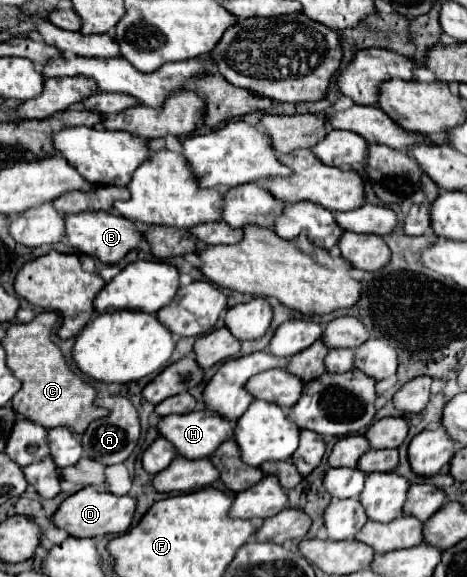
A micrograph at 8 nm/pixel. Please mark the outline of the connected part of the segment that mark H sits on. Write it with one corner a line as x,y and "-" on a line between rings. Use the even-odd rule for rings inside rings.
211,410
169,414
159,420
157,432
167,438
183,458
209,458
233,434
233,424

